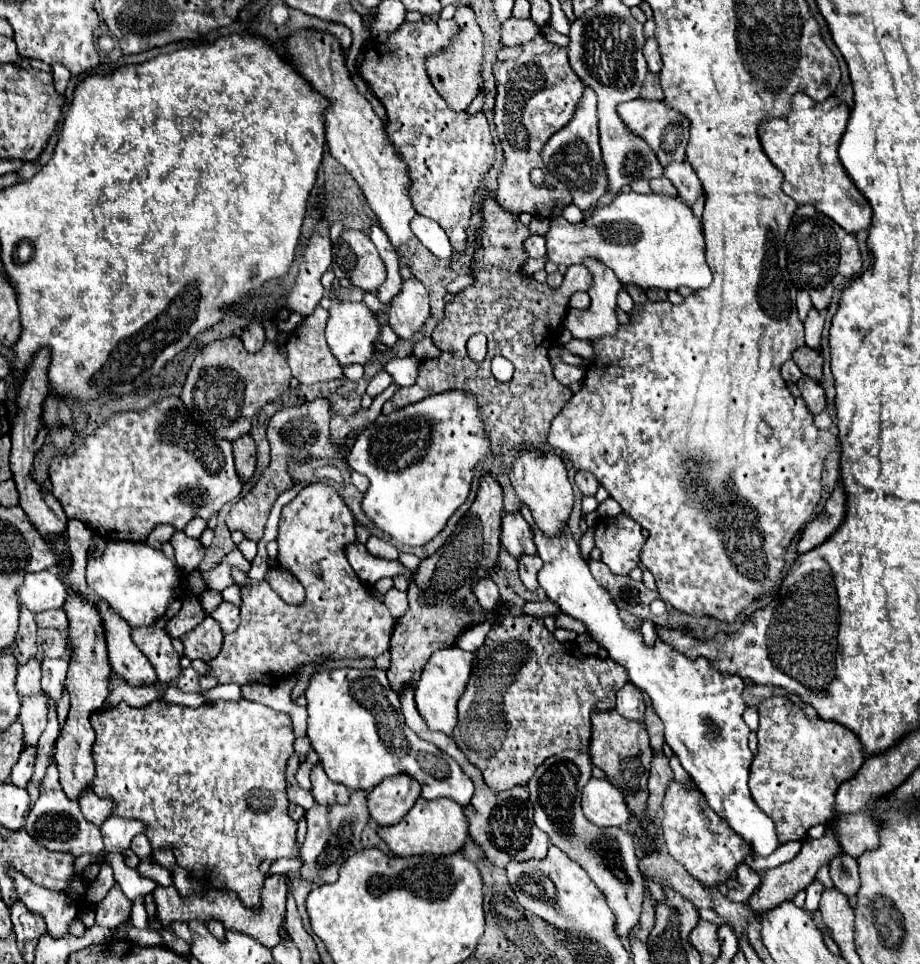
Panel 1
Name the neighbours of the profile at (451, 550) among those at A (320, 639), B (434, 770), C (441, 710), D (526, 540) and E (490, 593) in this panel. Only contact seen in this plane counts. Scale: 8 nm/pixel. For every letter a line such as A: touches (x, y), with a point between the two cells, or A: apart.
A: touches (391, 634)
B: touches (390, 682)
C: touches (428, 660)
D: touches (501, 530)
E: touches (474, 594)

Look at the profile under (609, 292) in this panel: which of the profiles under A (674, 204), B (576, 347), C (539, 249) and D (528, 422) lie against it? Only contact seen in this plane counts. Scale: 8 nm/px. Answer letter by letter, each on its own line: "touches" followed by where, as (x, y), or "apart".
A: touches (606, 265)
B: touches (581, 338)
C: apart
D: touches (590, 275)

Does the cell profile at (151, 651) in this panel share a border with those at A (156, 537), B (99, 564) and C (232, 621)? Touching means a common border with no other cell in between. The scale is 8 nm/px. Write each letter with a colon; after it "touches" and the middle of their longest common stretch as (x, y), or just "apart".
A: apart
B: touches (144, 625)
C: apart

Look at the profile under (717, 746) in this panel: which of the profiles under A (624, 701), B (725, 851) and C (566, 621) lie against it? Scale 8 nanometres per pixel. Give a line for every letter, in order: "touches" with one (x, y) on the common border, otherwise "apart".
A: touches (636, 686)
B: touches (721, 816)
C: touches (576, 619)

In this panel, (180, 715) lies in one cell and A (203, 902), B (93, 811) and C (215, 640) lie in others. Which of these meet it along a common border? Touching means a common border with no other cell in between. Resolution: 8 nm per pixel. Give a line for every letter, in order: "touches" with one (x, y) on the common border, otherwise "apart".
A: touches (238, 895)
B: touches (105, 796)
C: apart

